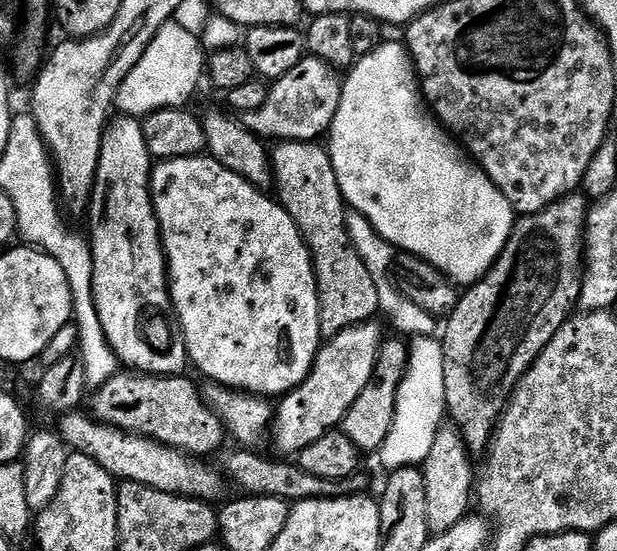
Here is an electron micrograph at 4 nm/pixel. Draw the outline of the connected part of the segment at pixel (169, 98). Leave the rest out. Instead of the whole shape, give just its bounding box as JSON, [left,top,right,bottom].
[115,20,206,120]

